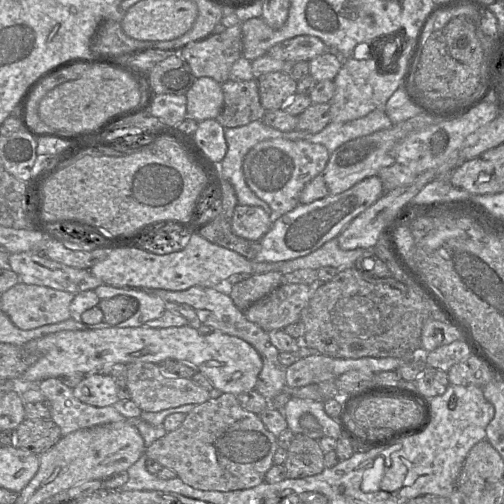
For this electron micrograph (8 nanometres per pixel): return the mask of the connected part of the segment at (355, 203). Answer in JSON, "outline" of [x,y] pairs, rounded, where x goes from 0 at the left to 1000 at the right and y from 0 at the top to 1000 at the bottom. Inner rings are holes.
{"outline":[[[744,347],[716,357],[675,385],[649,389],[613,405],[593,405],[581,417],[542,435],[534,458],[516,476],[516,498],[504,518],[552,520],[615,504],[649,478],[667,472],[704,431],[760,385],[758,359]]]}

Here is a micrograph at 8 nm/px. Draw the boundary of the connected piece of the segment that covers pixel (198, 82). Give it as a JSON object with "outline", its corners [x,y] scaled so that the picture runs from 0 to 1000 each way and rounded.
{"outline":[[[389,155],[367,187],[371,196],[371,232],[391,242],[429,236],[442,212],[438,167],[421,155]]]}

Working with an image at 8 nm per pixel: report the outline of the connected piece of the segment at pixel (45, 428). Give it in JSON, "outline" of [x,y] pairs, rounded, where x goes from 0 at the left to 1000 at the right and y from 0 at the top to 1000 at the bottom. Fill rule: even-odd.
{"outline":[[[50,829],[28,853],[32,885],[71,903],[97,893],[123,867],[119,849],[99,833]]]}

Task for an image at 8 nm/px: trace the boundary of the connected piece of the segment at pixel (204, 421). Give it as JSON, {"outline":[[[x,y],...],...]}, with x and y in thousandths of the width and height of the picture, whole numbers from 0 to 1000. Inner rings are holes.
{"outline":[[[442,780],[433,790],[387,804],[351,851],[331,857],[290,887],[288,903],[347,935],[365,958],[383,968],[450,976],[522,958],[530,935],[544,923],[542,905],[552,889],[548,865],[530,853],[514,823],[482,812],[468,784]]]}

